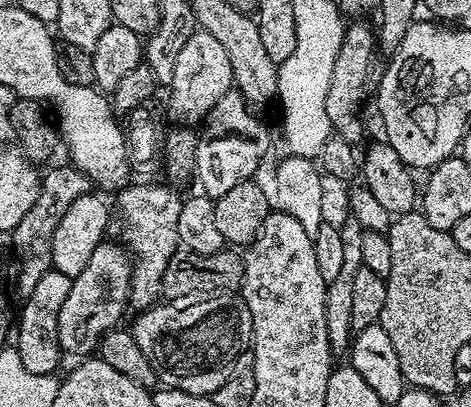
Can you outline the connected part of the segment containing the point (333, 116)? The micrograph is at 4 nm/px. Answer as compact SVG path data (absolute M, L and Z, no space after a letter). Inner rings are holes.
M352 21L345 26L342 45L338 45L338 57L334 61L334 69L330 73L330 89L326 92L326 117L330 117L335 134L342 136L347 143L359 144L364 135L364 123L356 114L364 103L364 90L368 87L368 70L372 67L372 51L377 50L378 44L373 28L367 27L364 21Z

